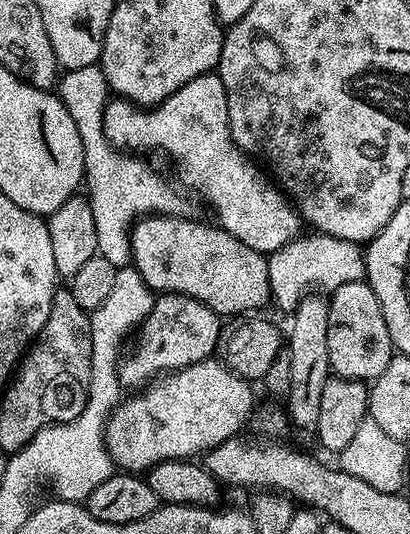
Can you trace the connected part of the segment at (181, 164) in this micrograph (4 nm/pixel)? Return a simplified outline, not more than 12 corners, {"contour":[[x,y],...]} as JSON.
{"contour":[[215,71],[150,108],[109,99],[105,136],[161,148],[179,187],[265,254],[301,235],[292,201],[234,142]]}

